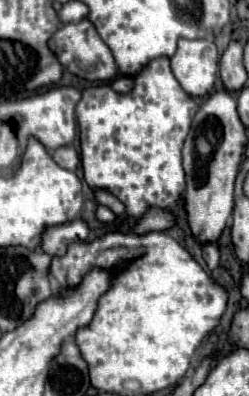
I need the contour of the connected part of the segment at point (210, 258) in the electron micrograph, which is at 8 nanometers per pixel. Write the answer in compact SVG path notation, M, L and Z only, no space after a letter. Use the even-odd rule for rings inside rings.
M212 243L202 245L202 257L204 257L208 269L214 269L218 265L218 261L220 261L220 253L218 253L218 249Z

